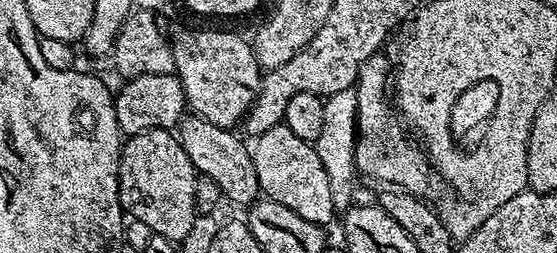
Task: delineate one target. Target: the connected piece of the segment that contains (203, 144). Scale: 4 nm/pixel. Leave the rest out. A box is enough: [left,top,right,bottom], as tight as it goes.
[175,114,261,205]

